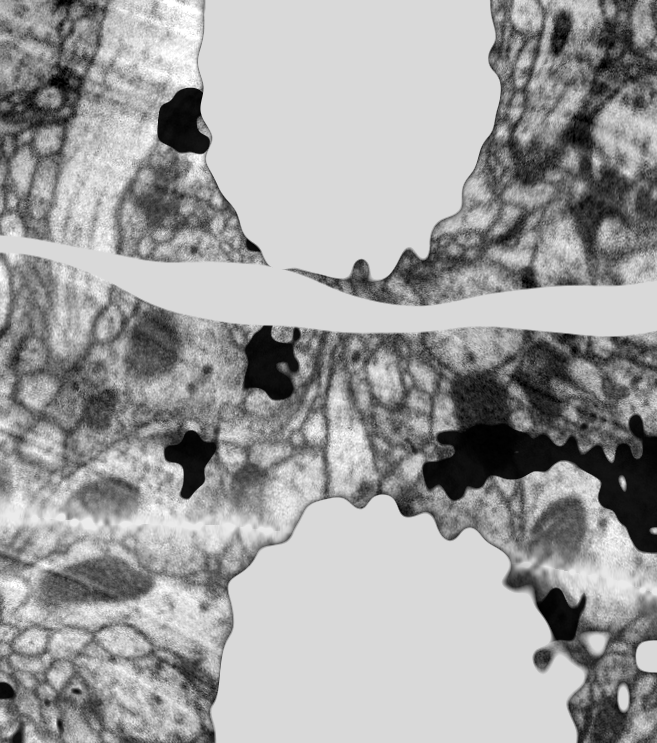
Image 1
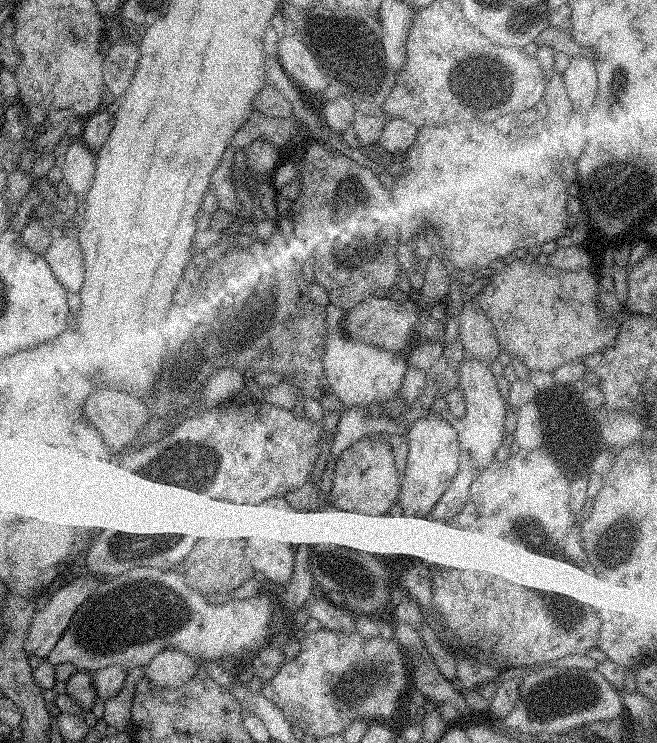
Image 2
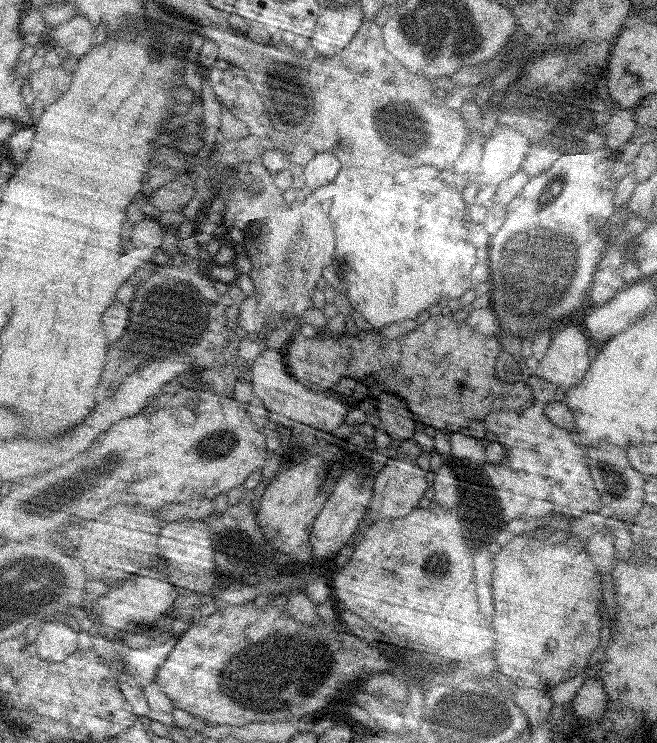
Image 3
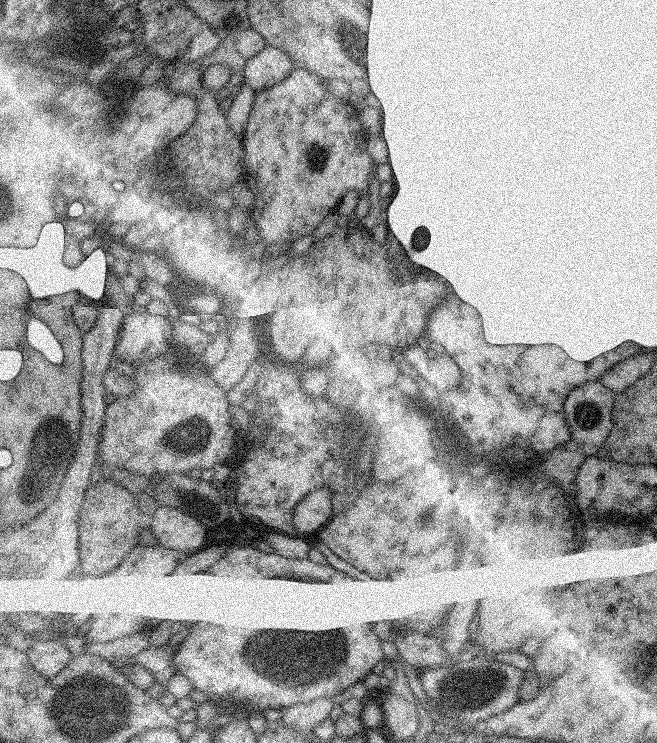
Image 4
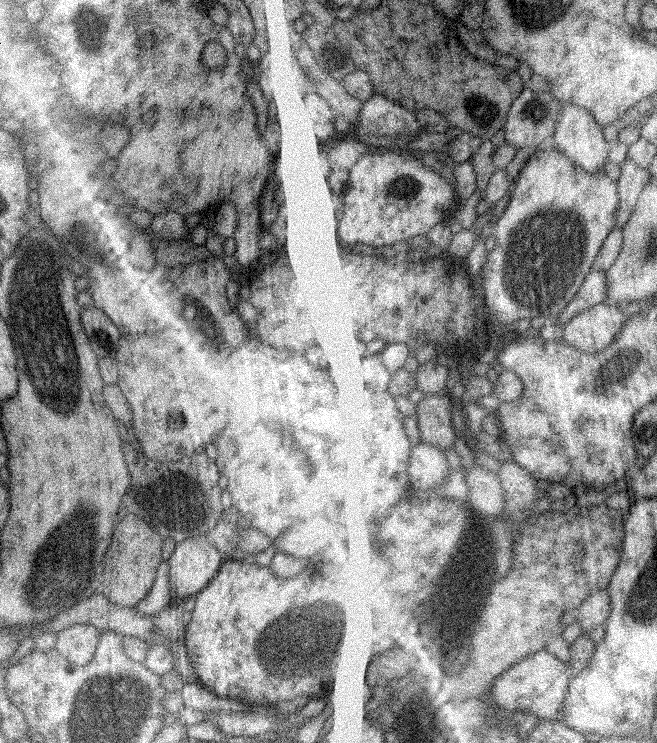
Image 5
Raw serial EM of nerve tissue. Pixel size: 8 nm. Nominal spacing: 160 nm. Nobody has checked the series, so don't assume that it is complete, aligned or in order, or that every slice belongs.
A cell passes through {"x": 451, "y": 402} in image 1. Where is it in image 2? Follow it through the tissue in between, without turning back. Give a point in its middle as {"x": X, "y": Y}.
{"x": 530, "y": 434}

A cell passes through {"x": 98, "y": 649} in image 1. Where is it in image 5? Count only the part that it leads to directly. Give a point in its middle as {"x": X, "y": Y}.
{"x": 97, "y": 714}

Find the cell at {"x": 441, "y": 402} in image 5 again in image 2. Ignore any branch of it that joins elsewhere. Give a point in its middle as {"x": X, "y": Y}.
{"x": 477, "y": 334}

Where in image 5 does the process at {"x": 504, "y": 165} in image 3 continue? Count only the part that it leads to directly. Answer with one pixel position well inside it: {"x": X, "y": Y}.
{"x": 574, "y": 131}

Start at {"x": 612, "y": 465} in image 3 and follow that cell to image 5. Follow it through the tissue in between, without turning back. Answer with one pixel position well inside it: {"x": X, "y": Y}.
{"x": 649, "y": 426}

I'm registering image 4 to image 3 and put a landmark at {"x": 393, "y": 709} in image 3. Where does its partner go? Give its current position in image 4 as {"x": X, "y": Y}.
{"x": 390, "y": 690}

